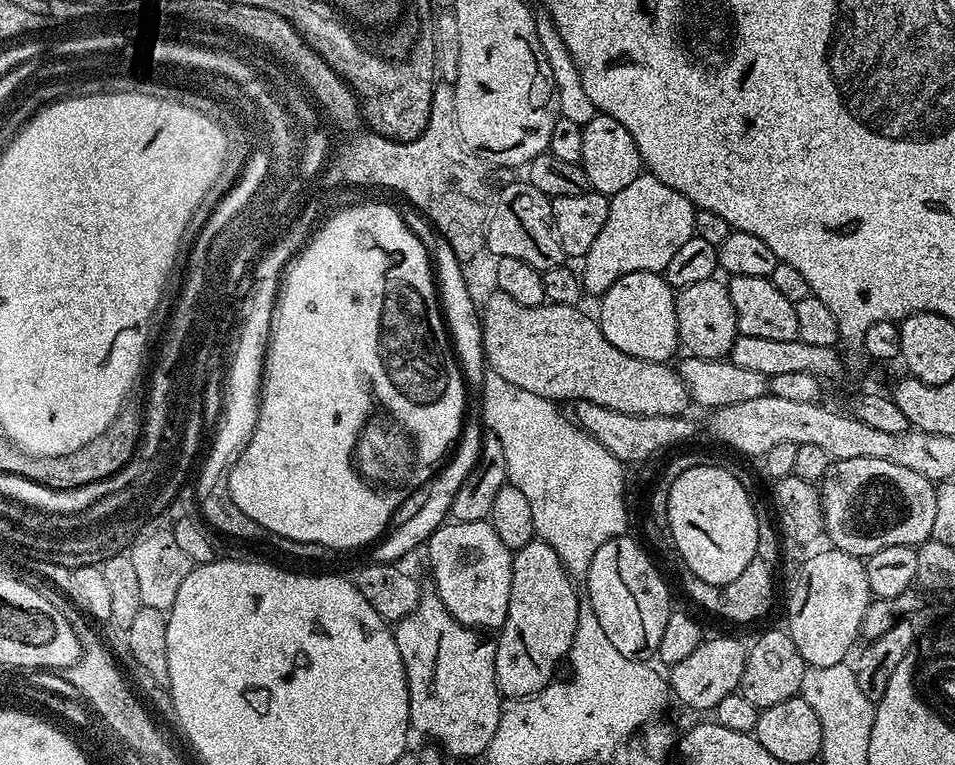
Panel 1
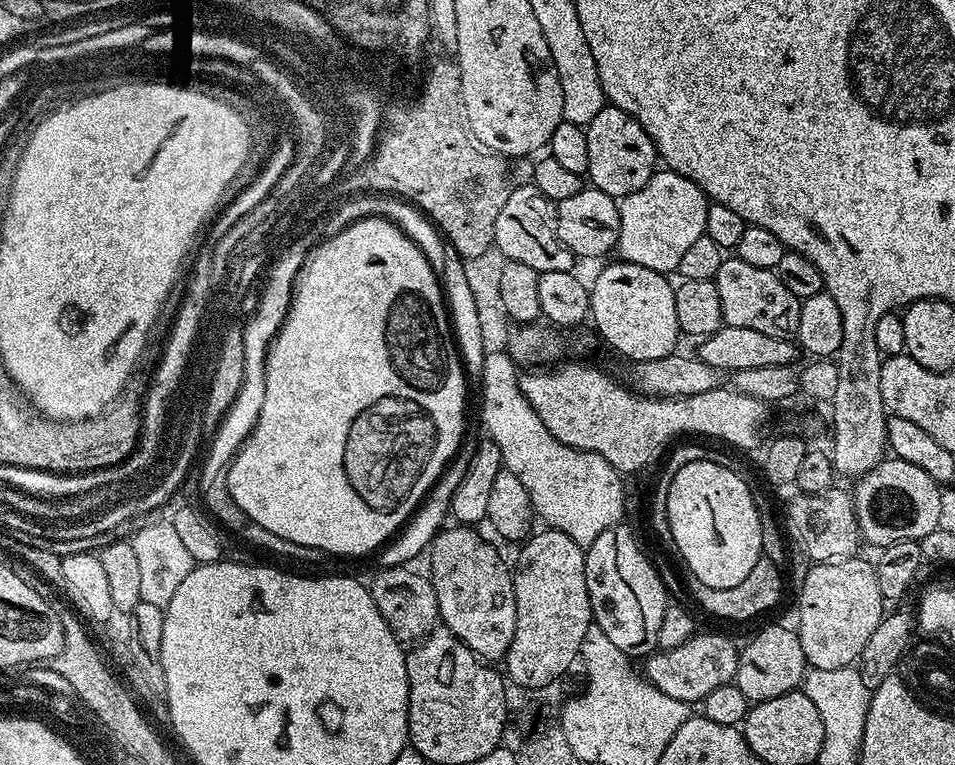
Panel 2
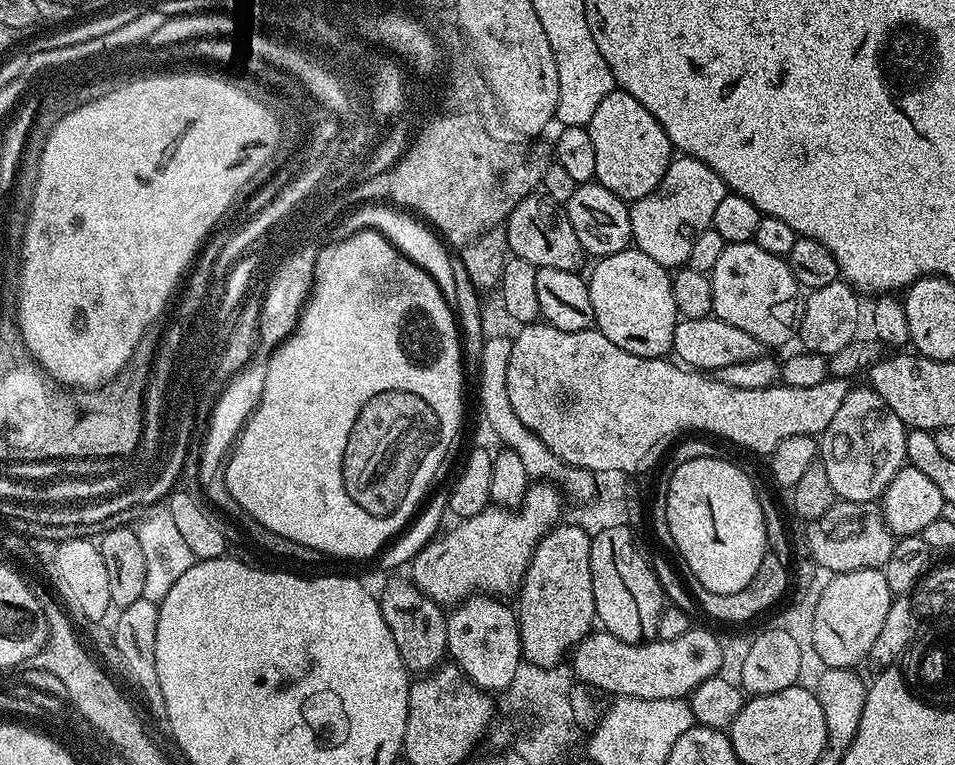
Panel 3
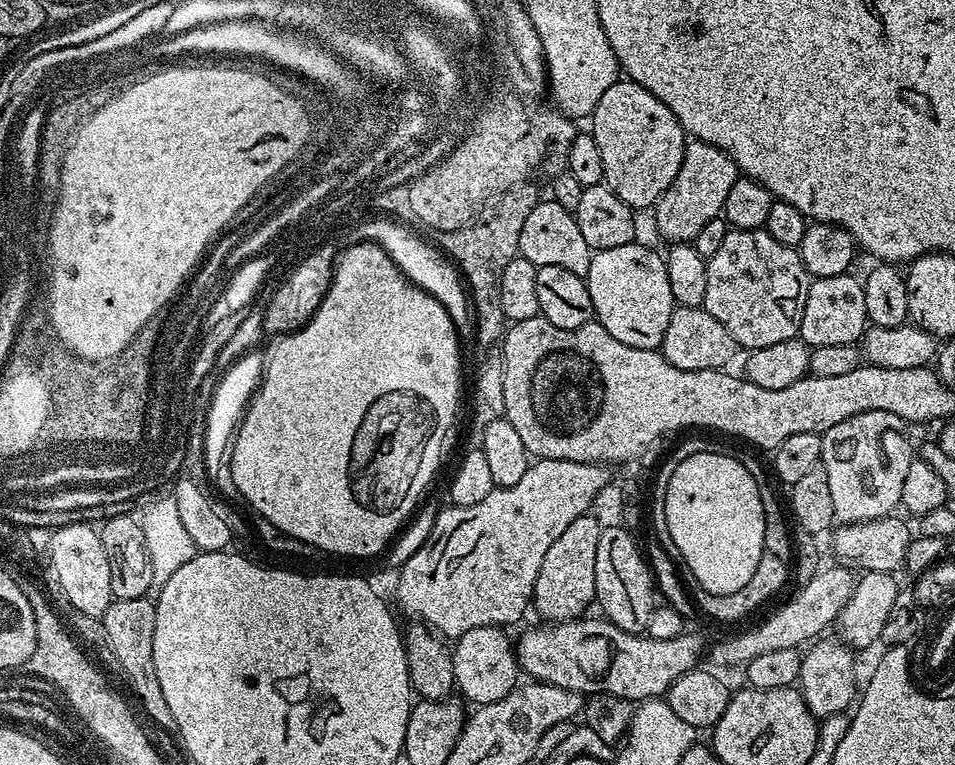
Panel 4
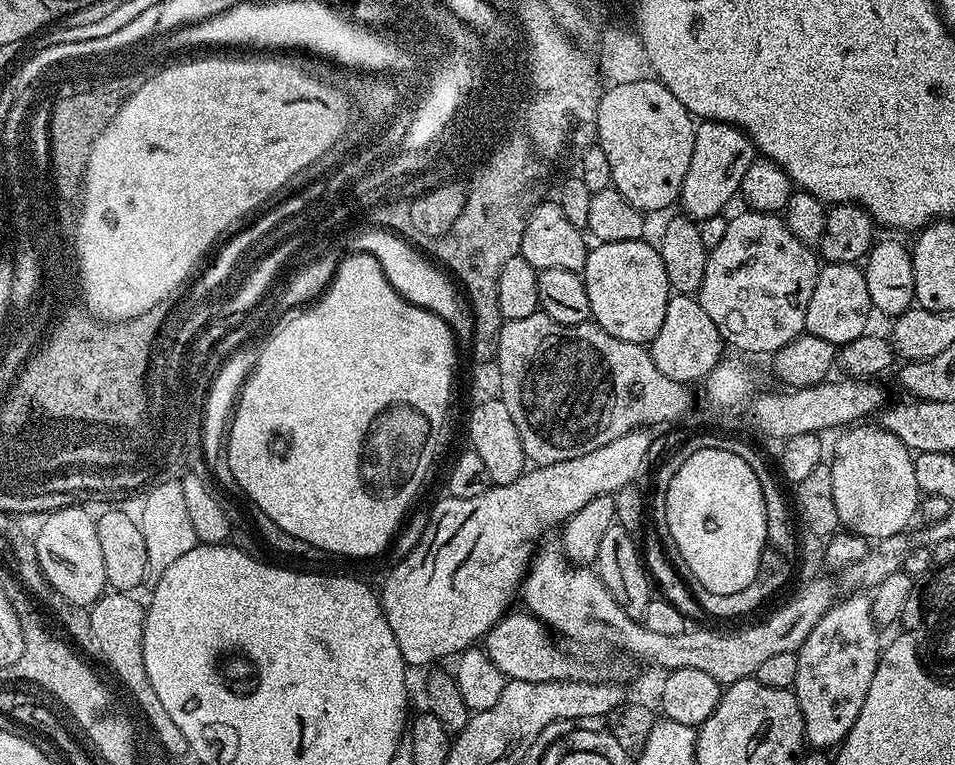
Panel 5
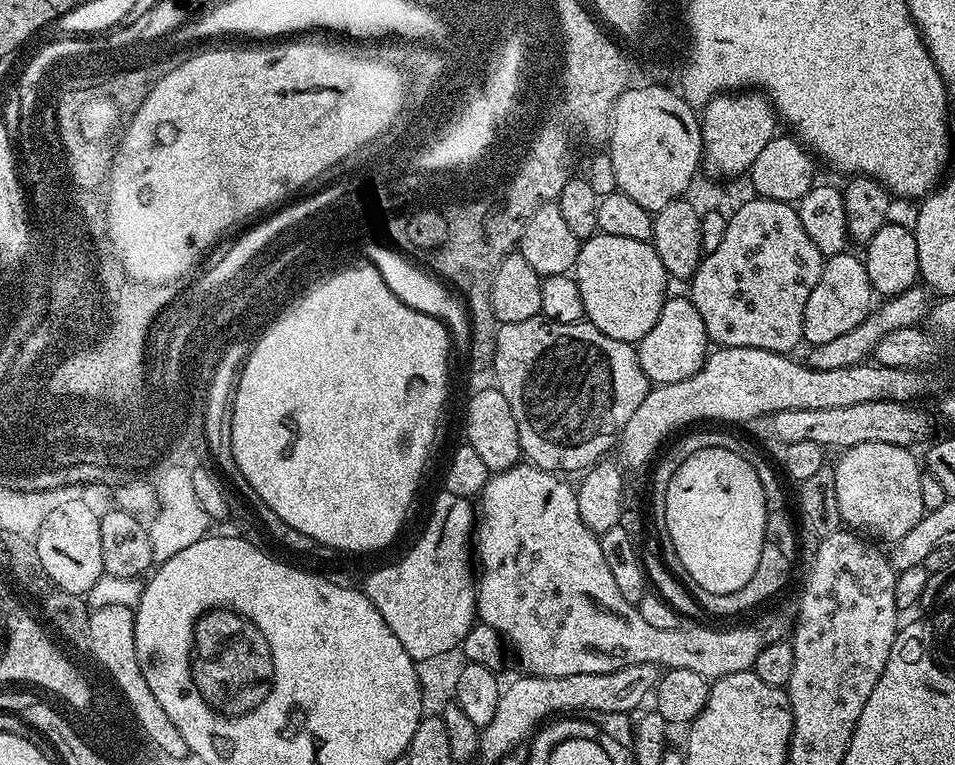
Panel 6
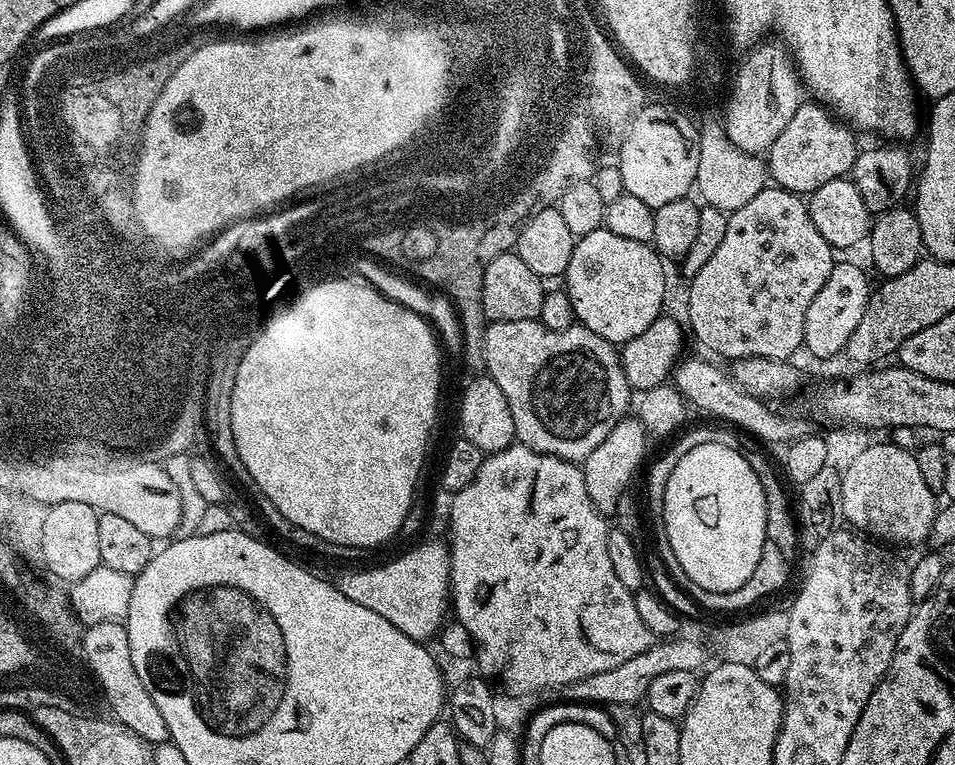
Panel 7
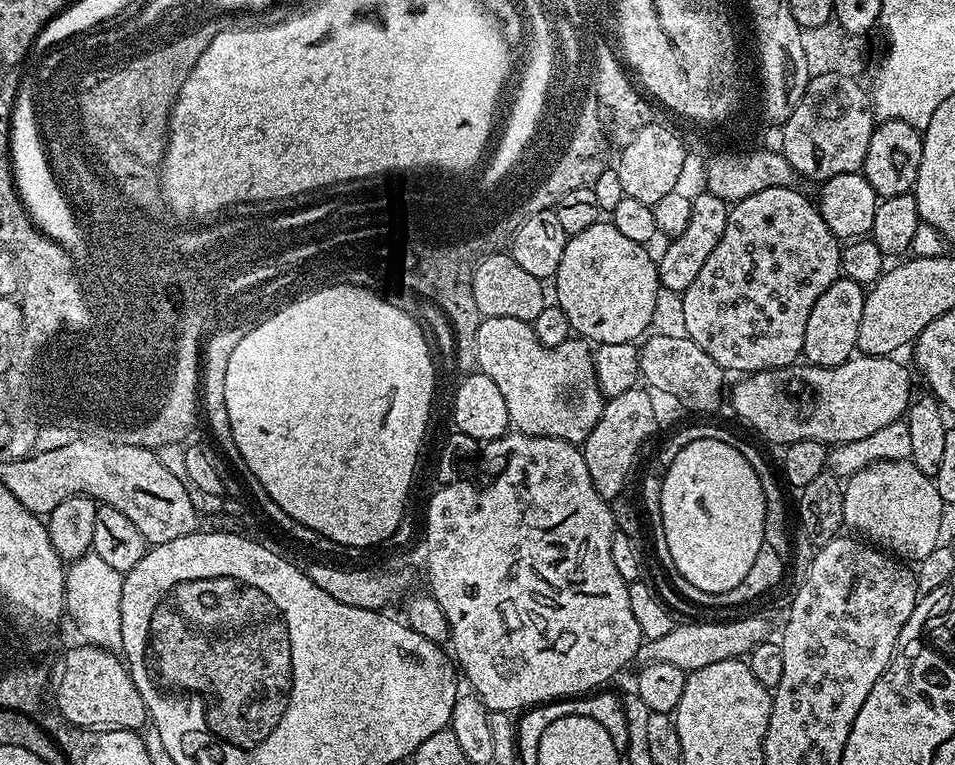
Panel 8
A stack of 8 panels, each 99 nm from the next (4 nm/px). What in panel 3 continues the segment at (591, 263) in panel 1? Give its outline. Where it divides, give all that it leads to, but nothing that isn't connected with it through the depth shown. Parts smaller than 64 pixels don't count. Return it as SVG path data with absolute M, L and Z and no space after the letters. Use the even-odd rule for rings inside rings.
M677 155L666 170L662 182L641 200L631 201L628 213L632 227L632 244L650 254L669 270L687 265L690 246L694 238L712 226L714 210L726 195L726 185L722 178L704 160L693 156Z

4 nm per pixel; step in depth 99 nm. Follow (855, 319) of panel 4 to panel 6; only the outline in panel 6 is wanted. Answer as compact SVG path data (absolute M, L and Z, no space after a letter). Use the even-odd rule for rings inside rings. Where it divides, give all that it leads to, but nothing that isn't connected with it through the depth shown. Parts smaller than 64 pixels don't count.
M845 250L825 259L822 266L822 276L810 290L810 298L806 298L804 311L803 339L809 345L830 342L846 334L846 330L854 330L868 317L874 308L874 293L870 274L866 274L866 266L859 255L851 256L851 251Z

